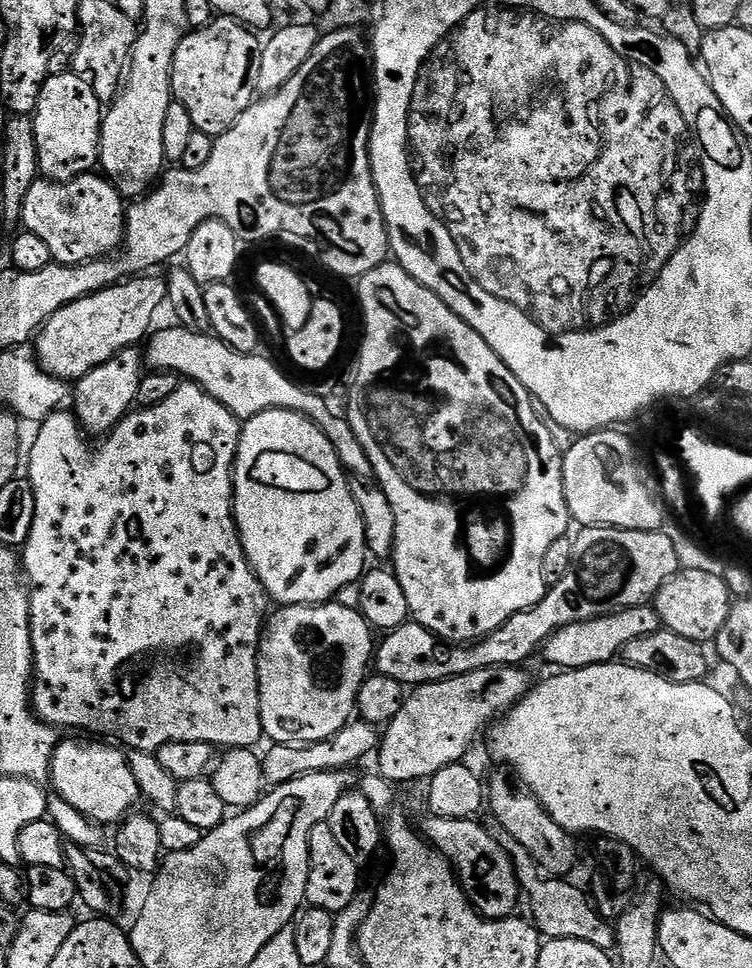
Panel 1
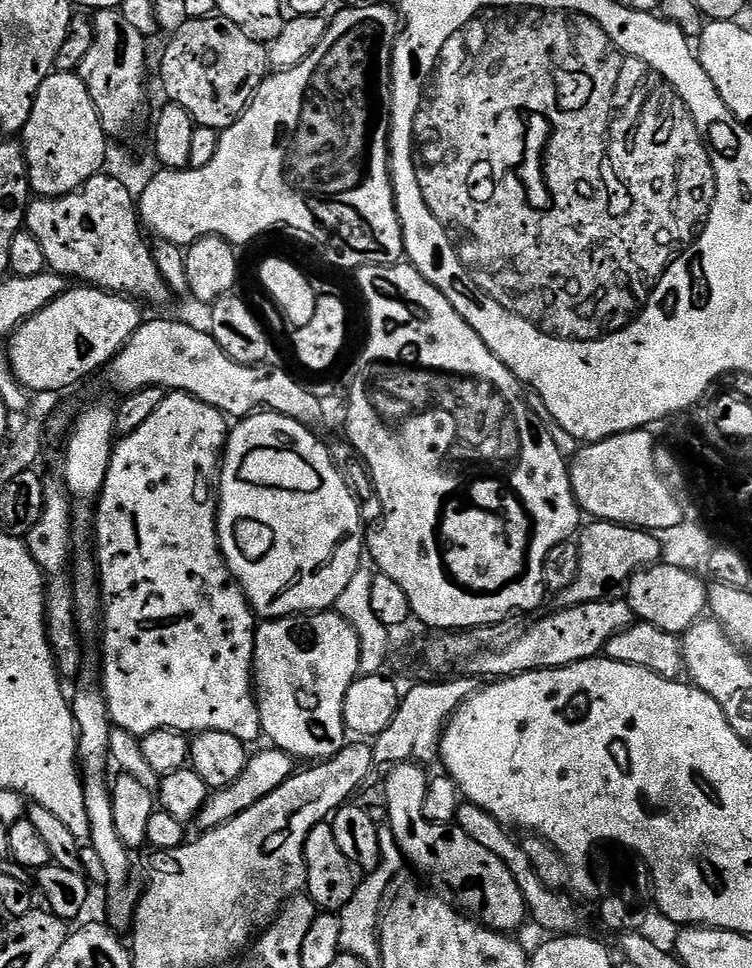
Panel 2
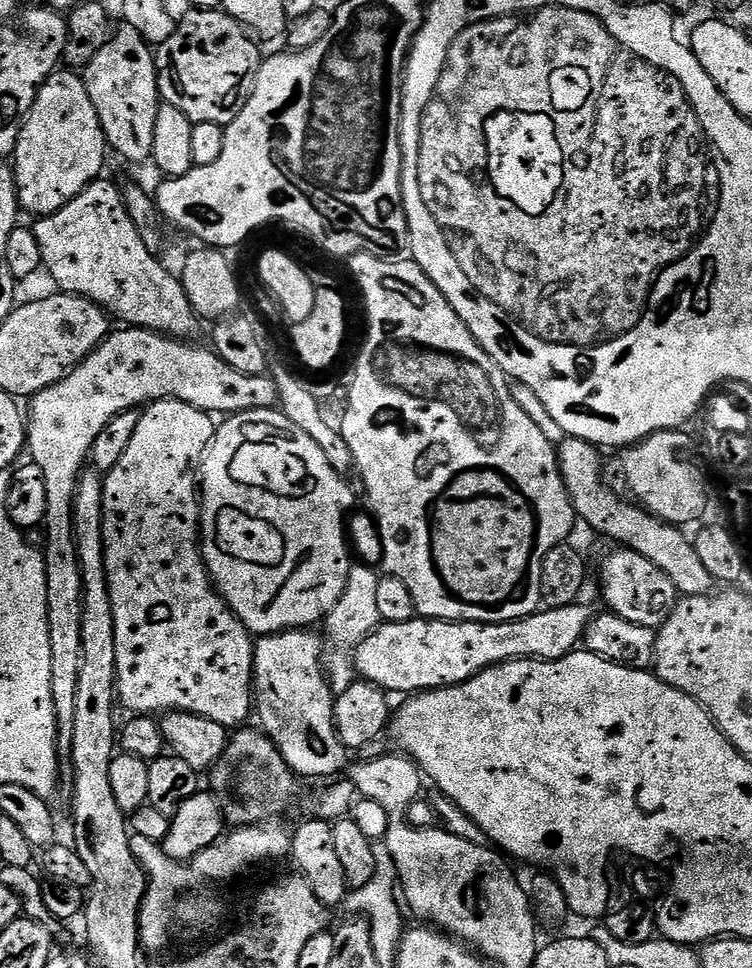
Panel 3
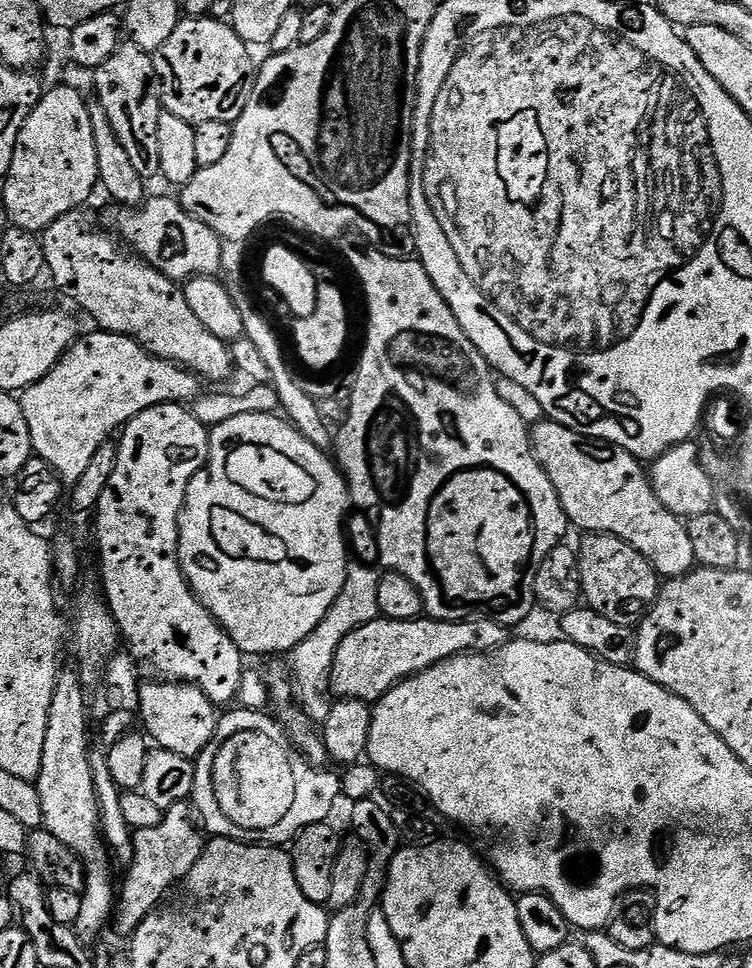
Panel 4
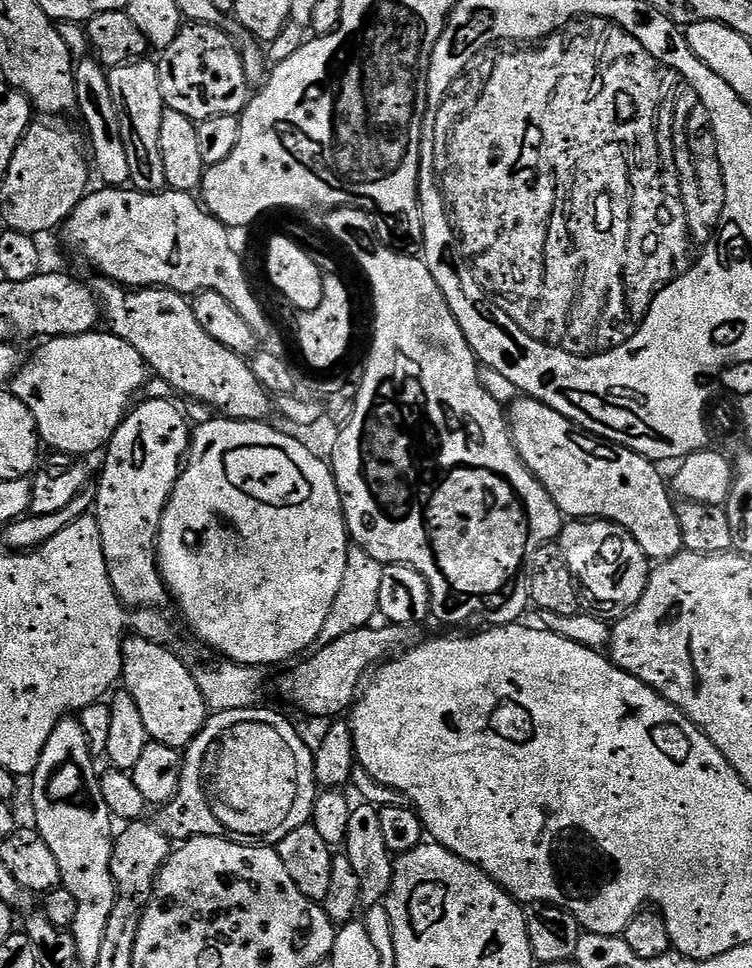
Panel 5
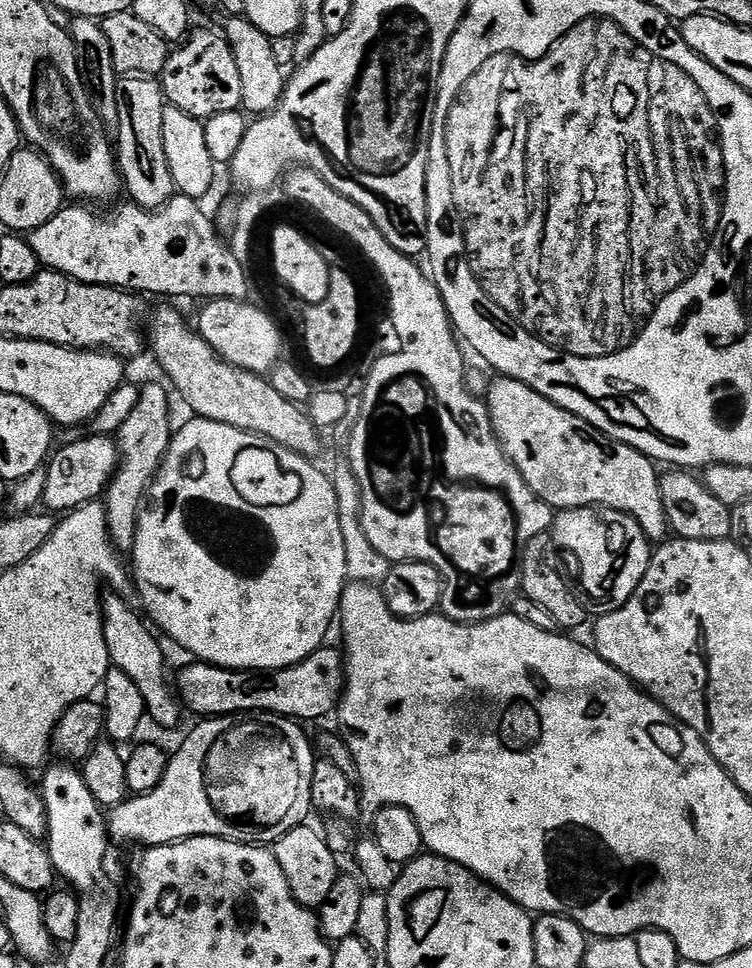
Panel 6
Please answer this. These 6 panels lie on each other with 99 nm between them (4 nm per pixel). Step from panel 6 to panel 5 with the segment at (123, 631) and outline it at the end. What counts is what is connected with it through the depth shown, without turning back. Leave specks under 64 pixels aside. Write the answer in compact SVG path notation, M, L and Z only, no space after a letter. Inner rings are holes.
M135 634L125 635L122 646L122 688L138 705L149 741L187 749L208 721L208 703L194 682L194 674L170 650Z

